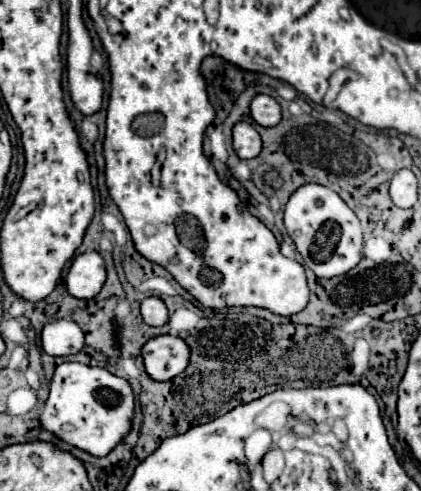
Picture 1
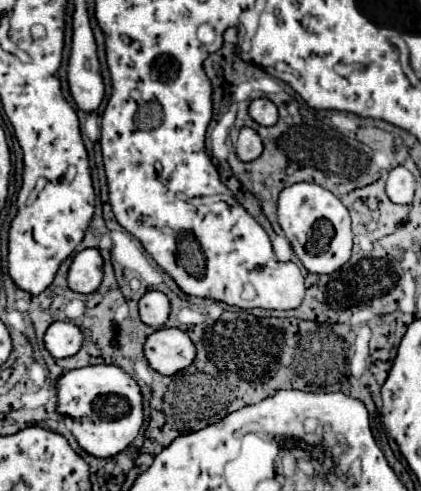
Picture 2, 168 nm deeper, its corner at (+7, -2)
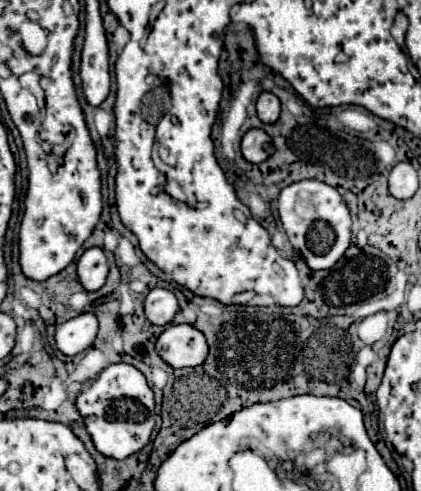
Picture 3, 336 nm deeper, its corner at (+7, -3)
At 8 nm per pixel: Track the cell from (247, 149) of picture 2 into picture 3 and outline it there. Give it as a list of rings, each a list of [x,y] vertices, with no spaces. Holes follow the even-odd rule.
[[[249,129],[241,141],[241,153],[249,163],[263,163],[271,151],[271,137],[261,129]]]

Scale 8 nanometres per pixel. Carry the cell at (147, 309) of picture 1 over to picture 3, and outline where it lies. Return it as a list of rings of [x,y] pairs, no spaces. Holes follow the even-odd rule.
[[[151,289],[145,299],[145,315],[153,325],[169,325],[177,313],[177,297],[167,289]]]

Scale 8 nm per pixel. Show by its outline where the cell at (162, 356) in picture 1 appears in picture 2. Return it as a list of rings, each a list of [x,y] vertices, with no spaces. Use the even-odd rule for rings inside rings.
[[[177,328],[153,332],[145,342],[145,358],[153,370],[171,376],[187,368],[195,358],[195,346],[189,336]]]

